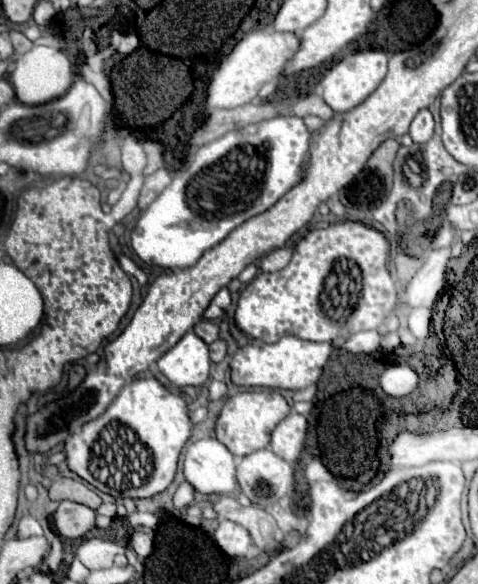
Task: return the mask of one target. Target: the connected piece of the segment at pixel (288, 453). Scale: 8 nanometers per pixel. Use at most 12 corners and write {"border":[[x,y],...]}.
{"border":[[291,412],[273,430],[271,450],[295,464],[307,420]]}

